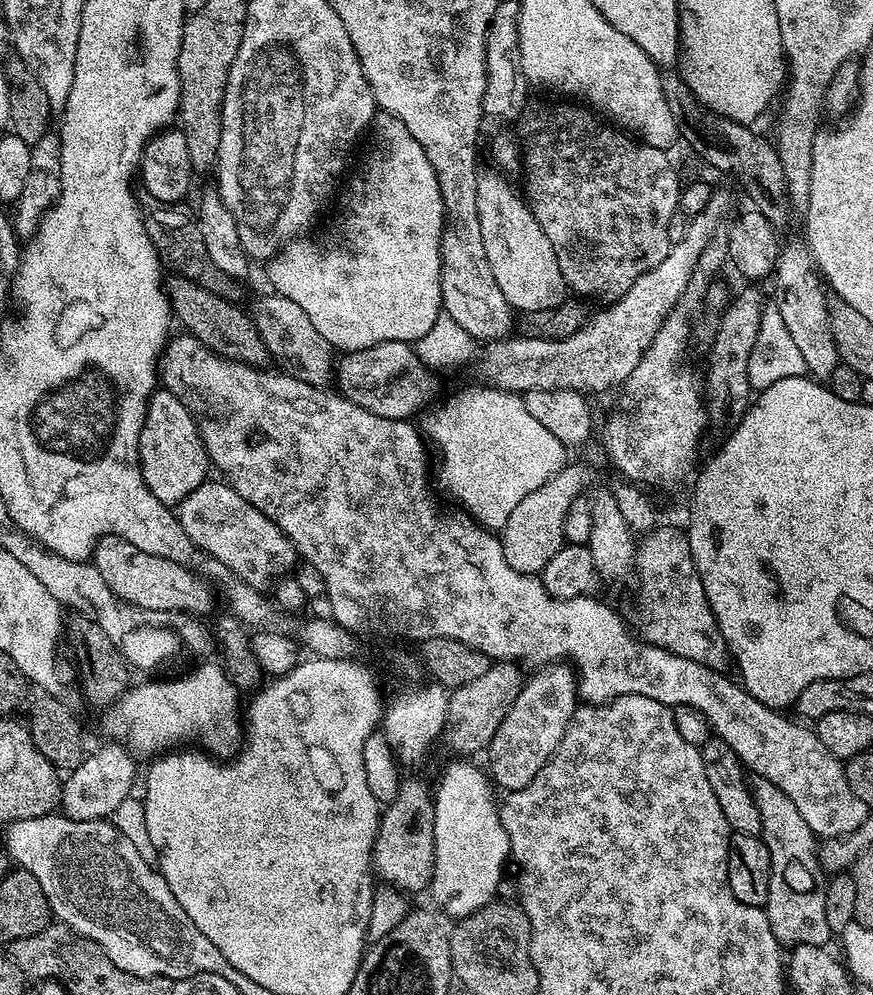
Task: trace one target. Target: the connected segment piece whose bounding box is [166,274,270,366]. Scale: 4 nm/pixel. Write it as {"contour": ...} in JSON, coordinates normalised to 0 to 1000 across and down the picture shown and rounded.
{"contour":[[[205,275],[194,276],[190,281],[192,304],[197,308],[198,319],[211,325],[210,333],[223,342],[230,342],[237,350],[259,358],[263,362],[276,362],[279,366],[302,368],[308,365],[307,349],[293,331],[293,324],[283,313],[274,310],[274,305],[258,297],[245,295],[227,283],[218,283]]]}

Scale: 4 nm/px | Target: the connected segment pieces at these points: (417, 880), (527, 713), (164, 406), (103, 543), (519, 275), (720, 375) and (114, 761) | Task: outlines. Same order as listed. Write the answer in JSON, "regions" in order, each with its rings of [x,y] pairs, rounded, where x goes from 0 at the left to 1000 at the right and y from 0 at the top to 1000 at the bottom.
{"regions":[[[[464,783],[459,787],[452,804],[435,817],[435,829],[426,855],[426,875],[432,881],[435,880],[441,889],[457,893],[464,898],[481,896],[491,891],[495,878],[495,863],[497,862],[497,810],[495,809],[495,796],[481,784]]],[[[648,665],[620,668],[600,689],[559,748],[557,767],[564,786],[576,795],[600,793],[637,756],[644,738],[662,711],[662,680]]],[[[180,392],[170,402],[160,437],[160,471],[167,488],[172,488],[172,496],[194,509],[205,509],[228,486],[239,481],[241,463],[226,419],[200,394]]],[[[118,539],[110,544],[108,566],[131,598],[156,611],[216,617],[230,617],[243,611],[244,592],[233,578],[223,579],[219,570],[167,557],[136,539]]],[[[551,172],[548,179],[548,224],[552,226],[561,271],[566,271],[566,279],[588,311],[601,315],[638,310],[648,301],[648,286],[644,271],[639,271],[635,247],[630,247],[630,239],[625,239],[601,198],[591,194],[572,172],[562,172]]],[[[857,287],[853,293],[845,294],[844,292],[842,296],[837,298],[834,309],[826,318],[826,327],[822,328],[820,342],[817,343],[814,349],[812,349],[809,354],[809,356],[811,356],[811,378],[809,374],[810,405],[813,407],[817,415],[819,415],[818,413],[830,414],[832,417],[840,418],[840,420],[847,420],[857,413],[859,403],[864,398],[864,391],[857,379],[857,369],[859,368],[859,360],[864,352],[864,344],[868,344],[868,332],[871,331],[873,316],[877,306],[876,303],[871,303],[869,295],[861,289],[865,288]]],[[[123,746],[110,756],[104,755],[92,769],[72,783],[69,794],[70,817],[86,825],[105,825],[127,821],[136,807],[150,799],[156,782],[152,757],[137,746]]]]}

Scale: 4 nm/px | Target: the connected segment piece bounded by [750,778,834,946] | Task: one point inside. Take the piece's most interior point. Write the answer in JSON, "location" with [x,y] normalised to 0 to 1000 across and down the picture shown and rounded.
{"location":[912,911]}

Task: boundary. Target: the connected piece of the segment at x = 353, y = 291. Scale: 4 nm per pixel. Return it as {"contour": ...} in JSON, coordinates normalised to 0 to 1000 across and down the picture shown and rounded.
{"contour":[[[446,115],[432,116],[428,122],[428,134],[431,133],[431,157],[426,157],[417,165],[417,174],[412,177],[412,182],[403,189],[403,217],[394,221],[386,229],[380,229],[368,241],[353,241],[354,239],[340,239],[332,245],[326,245],[323,252],[313,257],[307,269],[307,281],[313,285],[315,292],[320,296],[332,299],[332,304],[341,304],[346,312],[351,312],[355,324],[360,324],[360,332],[373,340],[373,344],[380,346],[381,351],[391,355],[414,354],[417,350],[428,348],[433,344],[475,344],[502,324],[506,317],[509,305],[506,304],[506,283],[504,282],[504,272],[506,271],[506,255],[504,254],[504,244],[509,234],[509,203],[502,179],[497,175],[497,167],[493,167],[493,159],[488,159],[488,151],[479,147],[479,142],[474,140],[474,135],[465,131],[465,127],[456,119]]]}

